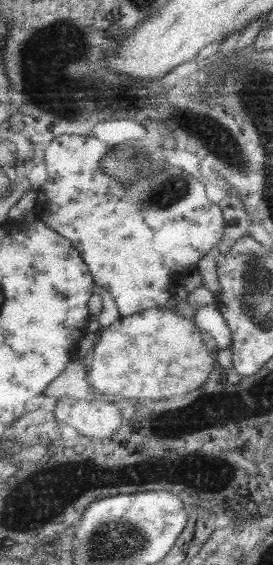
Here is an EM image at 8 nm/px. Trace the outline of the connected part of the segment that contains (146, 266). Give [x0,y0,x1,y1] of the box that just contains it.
[34,134,226,316]

